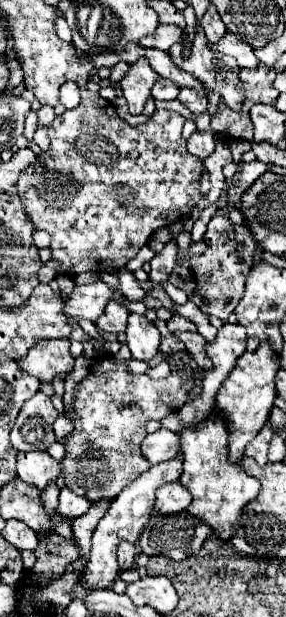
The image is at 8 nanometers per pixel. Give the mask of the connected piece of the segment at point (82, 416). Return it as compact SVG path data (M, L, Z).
M110 355L94 359L88 375L78 383L74 393L74 433L64 439L66 457L60 461L60 467L66 473L66 485L92 503L102 497L116 497L126 485L150 469L150 463L140 453L140 441L146 437L146 421L160 421L168 413L178 411L194 385L176 373L170 373L166 379L130 373L128 363L130 359L118 363Z

